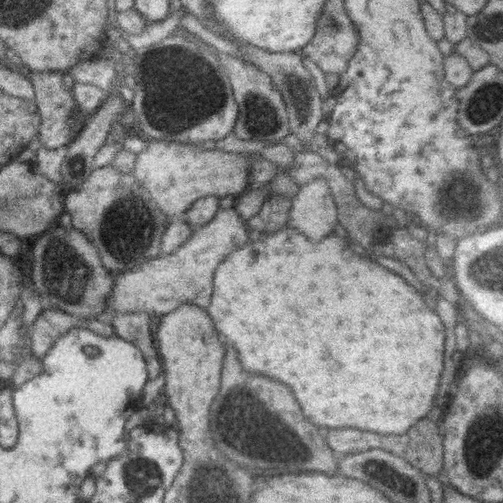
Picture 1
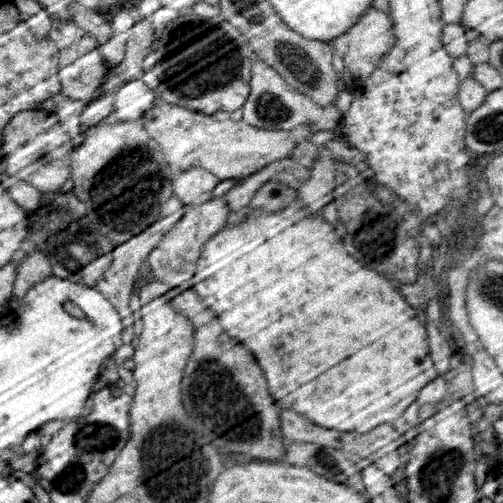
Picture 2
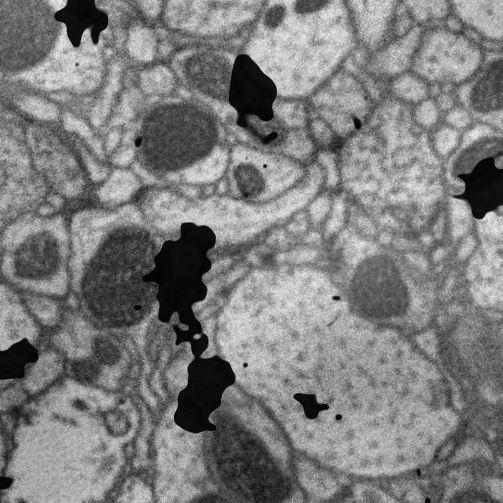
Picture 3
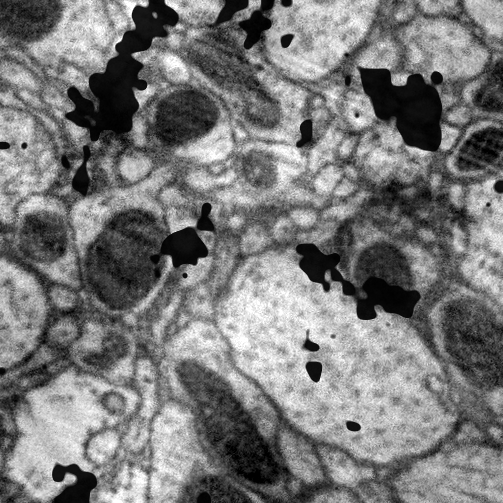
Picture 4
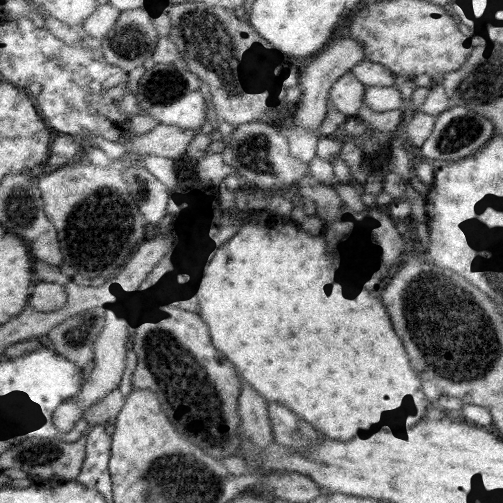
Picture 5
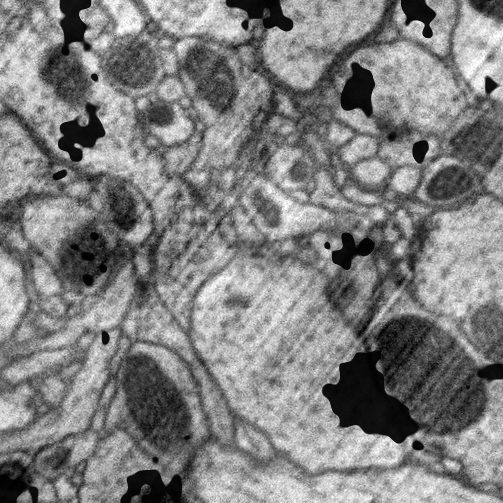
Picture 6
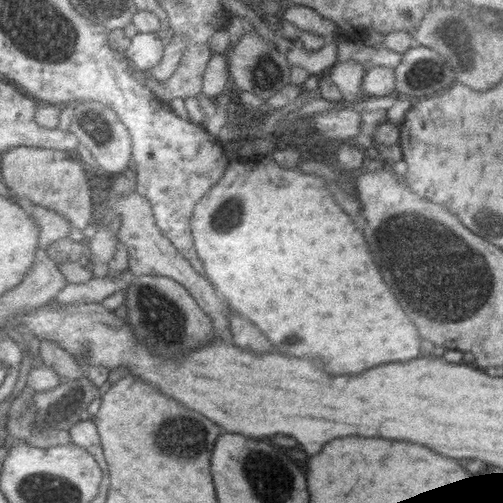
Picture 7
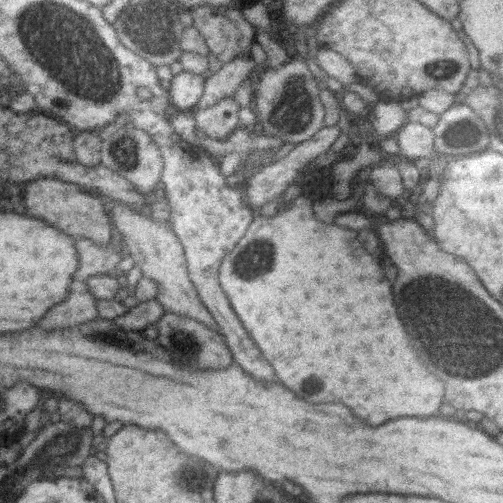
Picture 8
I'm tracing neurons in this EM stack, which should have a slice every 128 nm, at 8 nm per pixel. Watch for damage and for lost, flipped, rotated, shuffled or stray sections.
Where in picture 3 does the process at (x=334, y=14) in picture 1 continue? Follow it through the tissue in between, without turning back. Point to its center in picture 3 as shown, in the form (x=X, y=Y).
(x=342, y=103)

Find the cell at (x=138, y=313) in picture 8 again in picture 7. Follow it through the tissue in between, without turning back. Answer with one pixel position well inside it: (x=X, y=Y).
(x=94, y=291)

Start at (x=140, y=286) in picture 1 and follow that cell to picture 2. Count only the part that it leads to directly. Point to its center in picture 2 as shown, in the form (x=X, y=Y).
(x=172, y=261)

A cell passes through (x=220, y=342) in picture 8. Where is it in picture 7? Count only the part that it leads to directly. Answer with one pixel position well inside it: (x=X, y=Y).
(x=162, y=315)

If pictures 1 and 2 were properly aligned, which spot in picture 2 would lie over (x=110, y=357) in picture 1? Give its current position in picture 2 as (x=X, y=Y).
(x=87, y=316)

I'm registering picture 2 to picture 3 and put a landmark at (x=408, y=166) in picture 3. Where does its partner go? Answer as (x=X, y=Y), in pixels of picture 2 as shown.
(x=428, y=121)

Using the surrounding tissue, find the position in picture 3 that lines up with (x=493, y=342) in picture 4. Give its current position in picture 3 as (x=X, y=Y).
(x=495, y=349)

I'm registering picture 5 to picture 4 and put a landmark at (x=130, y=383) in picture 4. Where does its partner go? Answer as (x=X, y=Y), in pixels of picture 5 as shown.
(x=97, y=356)

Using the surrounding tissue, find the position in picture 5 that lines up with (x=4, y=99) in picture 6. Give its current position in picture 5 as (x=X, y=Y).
(x=9, y=77)

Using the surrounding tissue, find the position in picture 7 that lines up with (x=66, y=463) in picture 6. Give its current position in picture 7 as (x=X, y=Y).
(x=82, y=403)

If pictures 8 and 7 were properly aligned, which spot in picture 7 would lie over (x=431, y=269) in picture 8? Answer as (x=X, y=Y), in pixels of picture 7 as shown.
(x=407, y=211)

